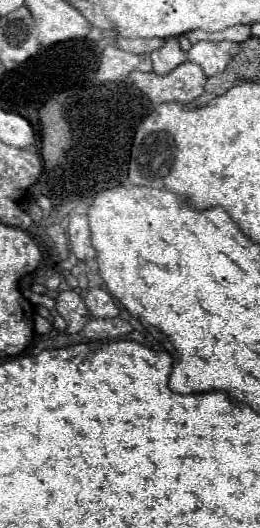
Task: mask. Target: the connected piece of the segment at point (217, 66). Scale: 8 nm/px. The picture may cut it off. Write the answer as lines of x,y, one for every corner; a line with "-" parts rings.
199,41
195,45
191,45
191,49
187,51
187,59
195,65
199,65
203,69
203,73
207,77
223,71
227,67
227,63
231,61
231,57
241,49
239,43
231,43
231,41
221,41
221,43
213,43
213,41

